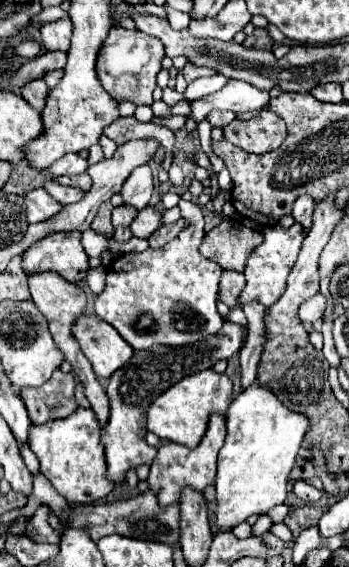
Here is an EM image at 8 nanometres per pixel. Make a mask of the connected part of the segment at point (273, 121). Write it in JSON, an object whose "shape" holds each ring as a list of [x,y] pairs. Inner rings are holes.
{"shape":[[[262,110],[256,118],[234,120],[224,128],[224,138],[246,152],[266,154],[276,150],[286,138],[286,124],[270,110]]]}

